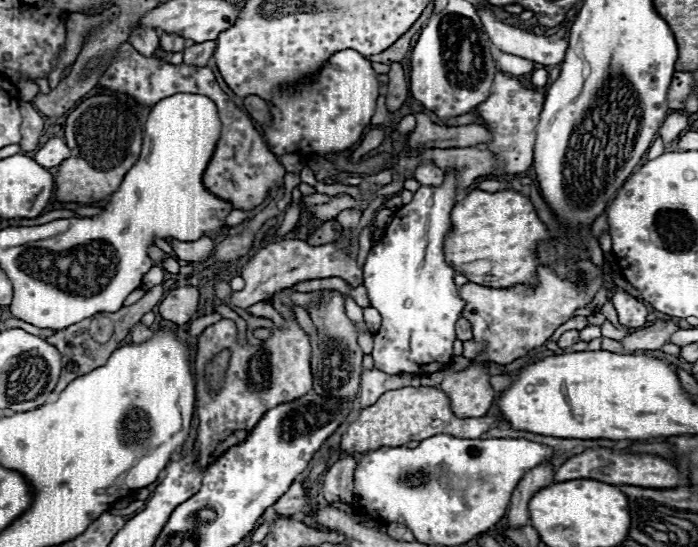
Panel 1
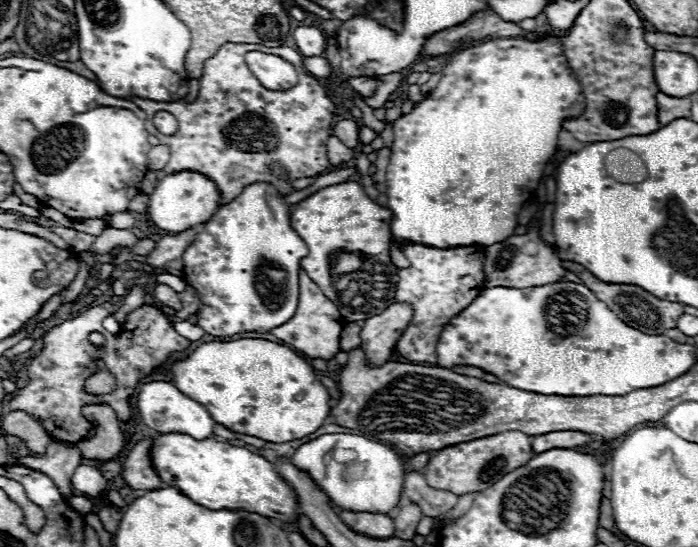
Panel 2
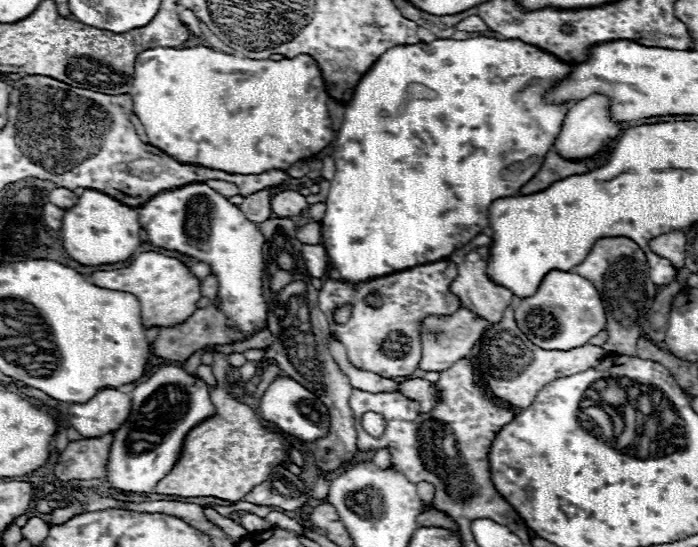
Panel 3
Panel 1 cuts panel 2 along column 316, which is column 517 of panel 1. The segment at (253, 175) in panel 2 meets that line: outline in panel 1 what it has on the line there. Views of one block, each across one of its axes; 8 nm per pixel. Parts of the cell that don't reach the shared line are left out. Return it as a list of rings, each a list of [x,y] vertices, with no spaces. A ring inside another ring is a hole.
[[[498,72],[490,88],[490,96],[476,108],[480,124],[492,132],[492,142],[488,142],[486,148],[490,152],[496,152],[496,156],[500,156],[504,170],[512,176],[524,174],[532,168],[532,152],[534,152],[534,138],[536,138],[534,128],[540,118],[542,104],[544,104],[542,90],[526,88],[516,78]]]

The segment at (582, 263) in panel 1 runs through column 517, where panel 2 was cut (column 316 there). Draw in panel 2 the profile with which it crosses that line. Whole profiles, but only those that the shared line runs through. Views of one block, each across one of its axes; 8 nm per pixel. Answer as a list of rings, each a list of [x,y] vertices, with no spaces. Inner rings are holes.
[[[304,270],[298,272],[298,282],[300,282],[300,298],[298,298],[296,314],[286,324],[274,328],[272,336],[286,342],[288,346],[304,352],[308,358],[330,360],[330,358],[334,358],[336,352],[340,352],[340,332],[344,326],[340,310],[336,308],[336,304],[332,300],[328,300],[322,294],[322,290],[308,278],[308,274]]]

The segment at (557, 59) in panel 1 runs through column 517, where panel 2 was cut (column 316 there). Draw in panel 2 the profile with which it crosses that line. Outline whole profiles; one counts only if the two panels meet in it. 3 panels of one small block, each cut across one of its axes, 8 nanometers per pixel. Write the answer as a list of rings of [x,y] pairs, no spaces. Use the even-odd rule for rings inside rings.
[[[298,26],[292,32],[298,52],[302,56],[320,56],[324,54],[326,48],[326,36],[322,34],[322,30],[314,28],[314,26]]]

